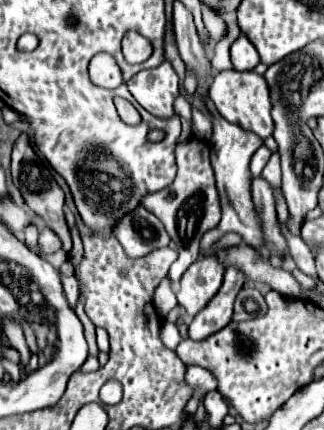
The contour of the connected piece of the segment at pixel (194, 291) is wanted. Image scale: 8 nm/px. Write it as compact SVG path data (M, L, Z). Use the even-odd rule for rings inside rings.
M216 256L198 258L182 276L178 290L178 304L184 306L186 314L192 318L200 312L210 298L218 292L224 276L224 266Z

